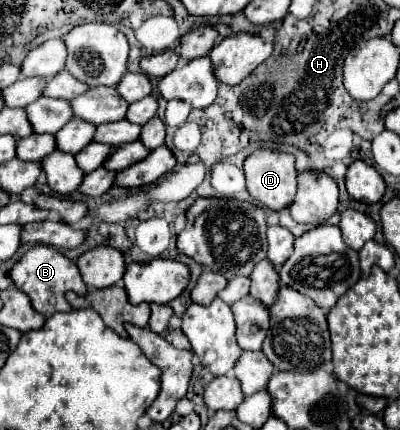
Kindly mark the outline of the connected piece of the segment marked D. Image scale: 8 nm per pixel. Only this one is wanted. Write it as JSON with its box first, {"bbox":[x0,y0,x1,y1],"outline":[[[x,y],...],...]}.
{"bbox":[244,147,298,211],"outline":[[[258,147],[256,151],[252,151],[244,159],[244,173],[246,173],[248,193],[258,203],[270,207],[272,211],[286,209],[294,201],[294,195],[296,195],[296,175],[298,175],[298,171],[296,171],[294,163],[296,163],[296,159],[290,153],[282,153],[282,151]]]}

